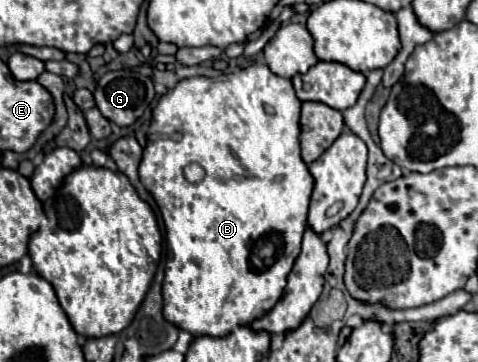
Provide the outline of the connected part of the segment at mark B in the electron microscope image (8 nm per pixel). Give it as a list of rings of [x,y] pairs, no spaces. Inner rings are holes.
[[[251,65],[247,69],[241,69],[239,73],[229,73],[221,77],[191,77],[177,83],[175,89],[167,91],[161,101],[157,103],[153,111],[153,121],[149,127],[147,147],[143,151],[143,159],[139,165],[139,177],[145,189],[153,195],[163,223],[165,223],[165,237],[167,245],[173,253],[173,259],[167,259],[165,263],[165,281],[163,281],[163,317],[173,323],[177,329],[183,329],[195,337],[209,335],[209,337],[225,337],[229,335],[237,325],[249,325],[257,317],[263,317],[281,297],[287,275],[301,251],[301,237],[307,229],[307,209],[309,209],[309,197],[313,191],[311,173],[307,165],[301,161],[299,153],[299,111],[301,101],[297,99],[293,85],[289,79],[279,77],[271,73],[267,65]],[[189,163],[199,163],[205,169],[205,179],[201,183],[189,183],[183,175],[183,167]]]

